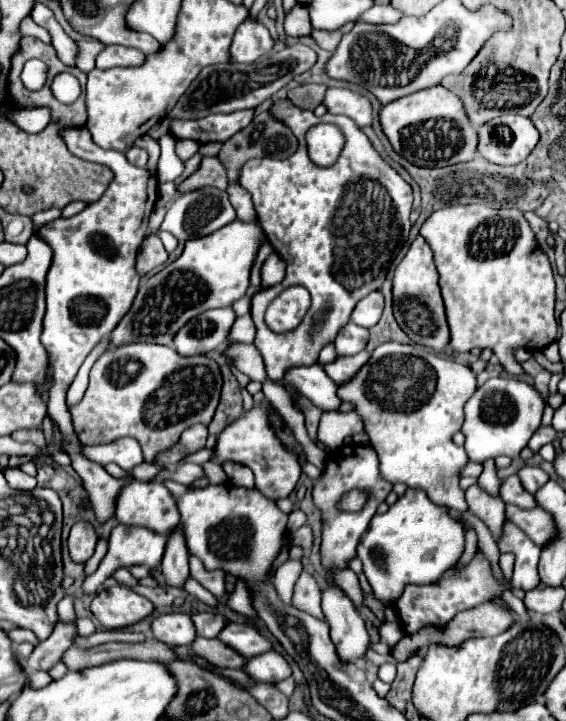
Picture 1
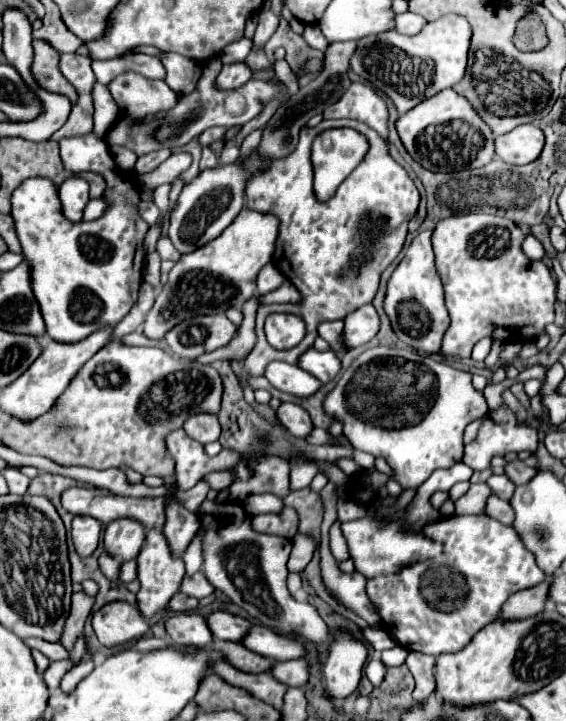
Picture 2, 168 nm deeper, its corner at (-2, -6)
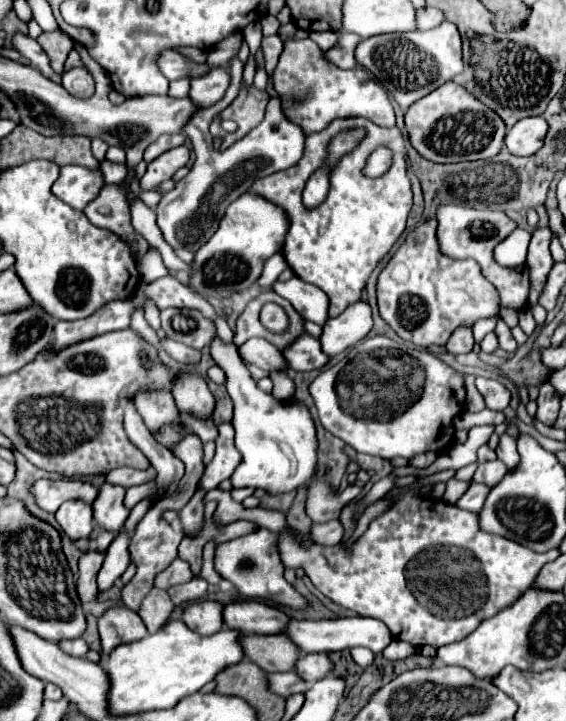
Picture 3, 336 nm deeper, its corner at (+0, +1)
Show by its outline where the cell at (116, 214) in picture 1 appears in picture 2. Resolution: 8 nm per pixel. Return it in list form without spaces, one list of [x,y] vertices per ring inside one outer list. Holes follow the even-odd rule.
[[[93,132],[77,137],[63,138],[59,141],[60,155],[64,168],[71,173],[98,171],[106,178],[104,198],[108,200],[108,210],[104,218],[94,222],[68,222],[60,210],[56,196],[56,186],[48,178],[28,178],[12,192],[12,218],[16,222],[16,236],[20,238],[22,254],[30,264],[32,292],[40,304],[40,312],[46,322],[46,332],[56,342],[80,342],[92,332],[118,324],[138,300],[138,288],[144,268],[144,248],[142,238],[146,234],[146,224],[138,216],[136,204],[140,202],[140,186],[130,178],[128,172],[120,170],[110,156],[108,144]]]

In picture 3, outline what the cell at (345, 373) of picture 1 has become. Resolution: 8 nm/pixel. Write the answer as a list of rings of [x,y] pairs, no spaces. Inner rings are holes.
[[[304,333],[300,335],[292,347],[288,347],[282,353],[288,361],[288,367],[294,371],[314,371],[314,369],[322,369],[328,363],[328,355],[322,353],[320,341],[314,339],[312,335]]]

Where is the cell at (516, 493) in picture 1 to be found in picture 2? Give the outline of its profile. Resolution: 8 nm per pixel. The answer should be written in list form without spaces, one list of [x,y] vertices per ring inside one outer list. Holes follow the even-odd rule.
[[[492,474],[488,480],[486,480],[486,484],[490,486],[490,490],[492,490],[492,494],[496,494],[498,498],[502,498],[502,500],[510,500],[510,496],[514,494],[514,484],[508,480],[508,476],[504,476],[504,474]]]

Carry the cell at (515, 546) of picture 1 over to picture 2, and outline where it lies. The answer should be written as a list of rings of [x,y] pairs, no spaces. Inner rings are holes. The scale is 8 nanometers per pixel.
[[[448,516],[424,526],[422,534],[432,542],[440,542],[444,552],[436,558],[416,562],[406,566],[396,574],[382,574],[366,582],[366,594],[376,608],[376,614],[384,622],[384,628],[404,646],[408,652],[422,652],[430,656],[438,656],[444,652],[458,652],[462,650],[476,632],[484,626],[492,624],[502,610],[502,604],[508,600],[510,594],[536,586],[544,580],[544,572],[536,566],[534,554],[528,552],[520,540],[520,536],[510,528],[494,518],[488,516]],[[454,568],[464,576],[466,582],[438,582],[442,570],[448,570],[454,580]]]

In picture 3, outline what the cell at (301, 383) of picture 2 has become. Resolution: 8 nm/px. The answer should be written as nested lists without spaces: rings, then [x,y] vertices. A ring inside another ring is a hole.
[[[248,339],[244,345],[238,347],[240,355],[244,361],[264,369],[266,373],[272,373],[272,371],[286,371],[288,369],[288,363],[282,355],[282,351],[278,351],[272,343],[268,343],[266,339]]]

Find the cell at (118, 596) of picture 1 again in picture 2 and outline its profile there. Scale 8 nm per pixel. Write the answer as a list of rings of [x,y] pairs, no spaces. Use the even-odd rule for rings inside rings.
[[[110,602],[92,616],[92,626],[98,642],[106,648],[138,640],[148,632],[148,622],[136,606],[128,602]]]

